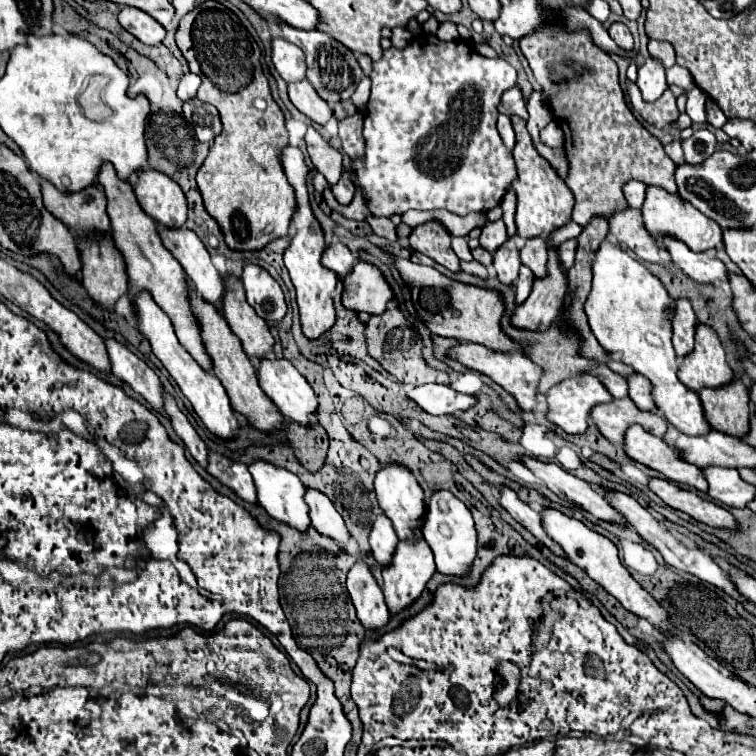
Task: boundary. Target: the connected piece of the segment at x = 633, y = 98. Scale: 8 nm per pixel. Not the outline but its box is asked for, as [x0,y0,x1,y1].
[626,80,678,128]

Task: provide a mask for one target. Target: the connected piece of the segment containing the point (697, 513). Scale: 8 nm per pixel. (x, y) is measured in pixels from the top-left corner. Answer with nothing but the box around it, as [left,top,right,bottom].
[648,478,736,528]

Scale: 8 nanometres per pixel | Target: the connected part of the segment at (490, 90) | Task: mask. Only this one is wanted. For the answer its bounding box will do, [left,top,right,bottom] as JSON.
[352,34,516,216]

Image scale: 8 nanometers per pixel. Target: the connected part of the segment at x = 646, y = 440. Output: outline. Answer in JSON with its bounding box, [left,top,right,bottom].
[624,424,708,494]

